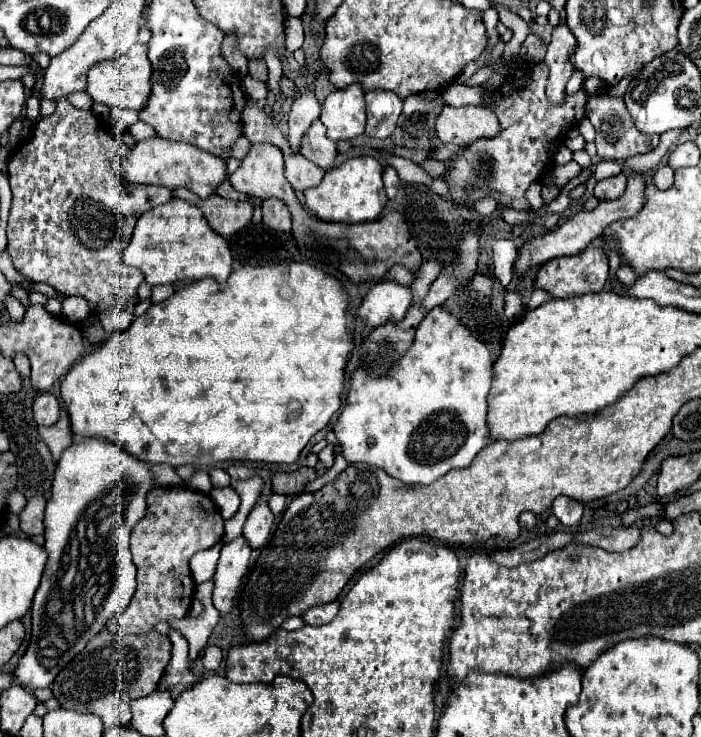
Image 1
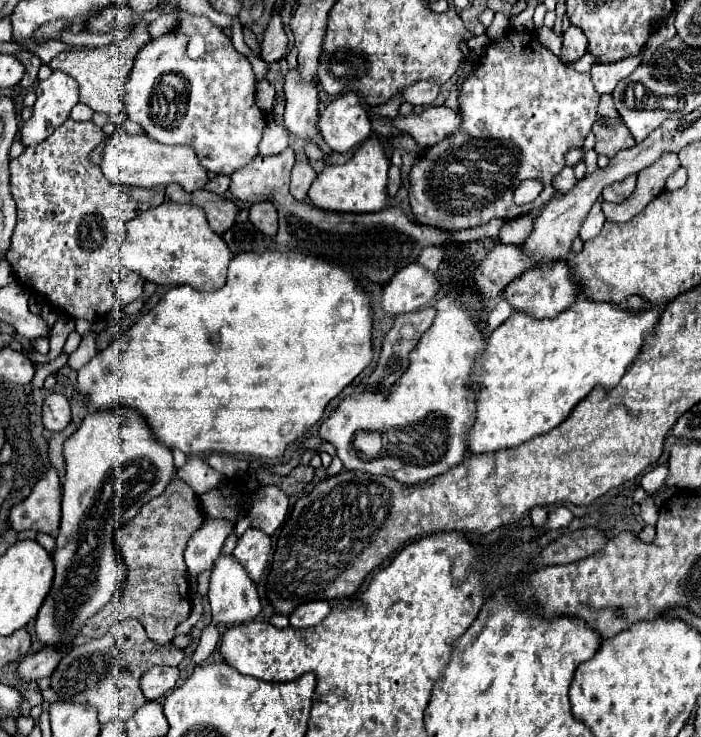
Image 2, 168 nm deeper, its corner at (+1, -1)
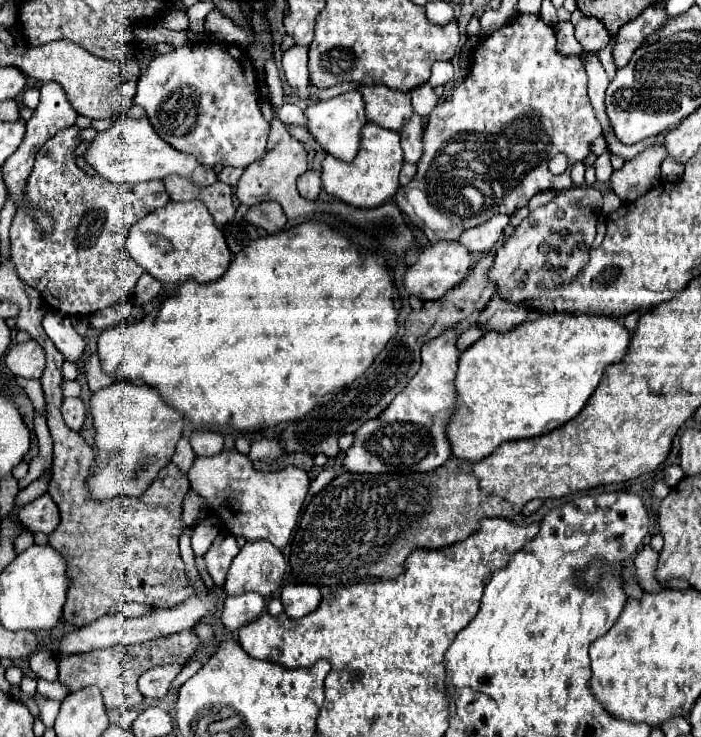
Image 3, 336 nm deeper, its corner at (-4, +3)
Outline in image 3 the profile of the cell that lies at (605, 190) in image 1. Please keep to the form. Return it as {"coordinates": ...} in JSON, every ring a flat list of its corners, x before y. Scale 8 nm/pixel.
{"coordinates":[[647,147,633,159,625,161,619,171,611,175,611,189,619,195,623,203,631,203,645,195,661,177,659,167,667,157,667,149,661,147]]}

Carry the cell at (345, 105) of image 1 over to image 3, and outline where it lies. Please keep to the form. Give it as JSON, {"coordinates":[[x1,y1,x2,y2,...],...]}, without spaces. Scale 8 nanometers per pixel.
{"coordinates":[[347,91,343,95,331,97,327,101,317,101,311,103,303,111,307,119,307,131,309,135,323,147,325,153,341,159,341,161,351,161,357,151,359,151,359,129,367,123,365,119,365,103,359,91]]}

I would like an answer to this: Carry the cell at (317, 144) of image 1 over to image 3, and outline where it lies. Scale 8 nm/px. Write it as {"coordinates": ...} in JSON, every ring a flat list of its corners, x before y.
{"coordinates":[[293,45,283,53,283,71,287,77,289,87,301,99,309,97,311,83,309,83,309,67,307,67,307,47]]}

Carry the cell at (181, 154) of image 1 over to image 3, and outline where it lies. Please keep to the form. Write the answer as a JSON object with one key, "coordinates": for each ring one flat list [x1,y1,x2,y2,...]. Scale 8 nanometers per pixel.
{"coordinates":[[119,117,107,131,101,131,93,137,83,157,97,171,97,175,113,183,141,183,151,179,165,179,167,175,181,175,199,187,217,181,217,173,211,167,203,167,193,155,175,151,169,143,163,143,163,139,155,135,147,117]]}

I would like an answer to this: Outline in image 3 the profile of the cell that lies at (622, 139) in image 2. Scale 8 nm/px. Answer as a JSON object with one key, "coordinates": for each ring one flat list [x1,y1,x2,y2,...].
{"coordinates":[[583,51,583,65,585,65,585,71,587,71,587,77,589,77,589,97,591,97,591,105,593,109,597,111,599,115,599,123,611,131,611,123,605,115,605,89,609,87,609,79,599,63,599,57,597,53,591,53,591,51]]}

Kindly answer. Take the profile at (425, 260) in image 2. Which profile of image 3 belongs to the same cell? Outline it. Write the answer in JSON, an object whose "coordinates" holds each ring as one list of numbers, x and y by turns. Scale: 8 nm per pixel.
{"coordinates":[[495,215,489,221,481,223,479,227,471,227,467,229,459,243,463,243,469,251,481,255,481,253,489,253,495,249,497,241,503,235,503,229,509,225,509,217,507,215]]}

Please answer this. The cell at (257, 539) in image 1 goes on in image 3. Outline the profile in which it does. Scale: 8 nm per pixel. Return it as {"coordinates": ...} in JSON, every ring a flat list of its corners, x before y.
{"coordinates":[[267,541,247,543,233,559,223,587,227,595,255,591,269,599,271,593,275,593,281,587,283,573,285,559,279,549,275,549]]}

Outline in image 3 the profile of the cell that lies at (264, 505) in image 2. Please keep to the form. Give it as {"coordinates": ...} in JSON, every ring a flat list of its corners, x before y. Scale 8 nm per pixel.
{"coordinates":[[225,447,213,457,195,457,187,477,191,489,207,501,211,513,223,521,233,537,243,537,245,541,269,541,281,551,291,539,309,487,309,475,299,467,257,471,247,455]]}

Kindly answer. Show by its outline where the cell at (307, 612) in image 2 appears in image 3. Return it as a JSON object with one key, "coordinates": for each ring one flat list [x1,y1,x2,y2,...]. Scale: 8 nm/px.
{"coordinates":[[285,583,281,589,281,603,289,617,303,617,311,611,315,611,315,605,319,605,321,593,315,585,309,583]]}

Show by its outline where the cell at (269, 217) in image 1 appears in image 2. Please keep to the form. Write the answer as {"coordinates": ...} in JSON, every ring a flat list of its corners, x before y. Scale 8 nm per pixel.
{"coordinates":[[270,201,254,203,250,207,250,221,266,235,274,237,278,233,278,211]]}

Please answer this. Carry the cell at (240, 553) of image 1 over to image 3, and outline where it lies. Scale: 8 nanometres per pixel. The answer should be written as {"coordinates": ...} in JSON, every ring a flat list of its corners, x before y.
{"coordinates":[[243,593,237,597,227,597,221,613,221,621,229,631,235,631,253,619,257,619,265,609,265,599,257,593]]}

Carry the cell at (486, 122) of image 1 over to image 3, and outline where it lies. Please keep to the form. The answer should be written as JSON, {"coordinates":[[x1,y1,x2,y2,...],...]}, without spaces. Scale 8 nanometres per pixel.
{"coordinates":[[359,85,357,91,365,99,365,117,371,123,381,127,401,131,403,123,413,115,411,93,391,91,389,87,377,85]]}

